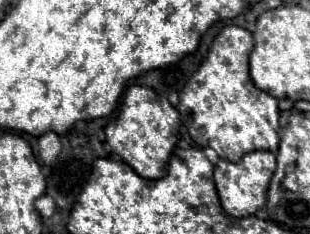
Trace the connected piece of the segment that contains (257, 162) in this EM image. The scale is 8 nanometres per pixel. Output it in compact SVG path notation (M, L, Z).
M251 151L243 155L237 163L219 159L215 165L215 187L219 193L221 207L231 215L231 217L249 217L255 215L261 207L265 207L267 201L267 189L271 175L275 171L275 155L271 151Z

